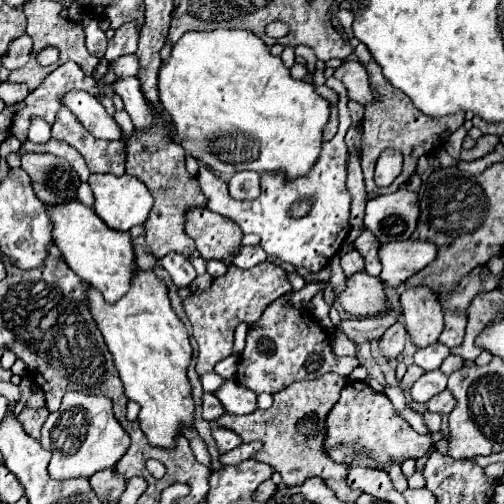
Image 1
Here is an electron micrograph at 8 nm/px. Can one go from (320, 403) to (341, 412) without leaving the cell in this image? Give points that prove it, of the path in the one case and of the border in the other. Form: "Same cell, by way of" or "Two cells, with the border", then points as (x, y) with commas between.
Two cells, with the border (349, 381), (340, 392), (339, 400), (332, 406), (328, 416), (326, 416), (326, 437), (324, 438), (323, 448)

